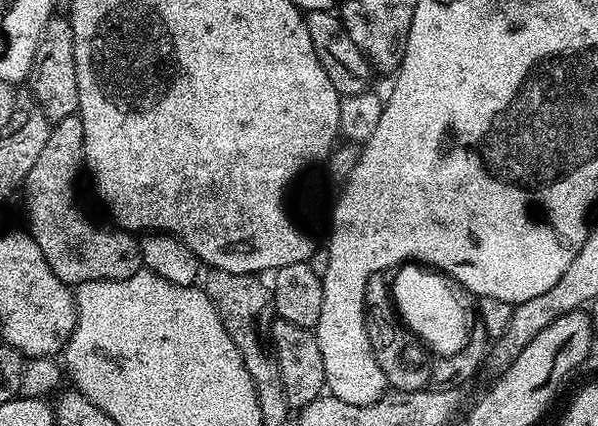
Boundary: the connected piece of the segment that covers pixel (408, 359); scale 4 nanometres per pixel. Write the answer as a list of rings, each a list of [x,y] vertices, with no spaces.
[[[388,272],[373,273],[371,279],[367,279],[365,334],[368,335],[371,347],[375,351],[375,359],[379,359],[379,367],[383,367],[386,382],[396,392],[419,391],[430,384],[433,375],[430,350],[426,348],[420,337],[410,332],[408,326],[398,316],[393,302],[391,277]]]

